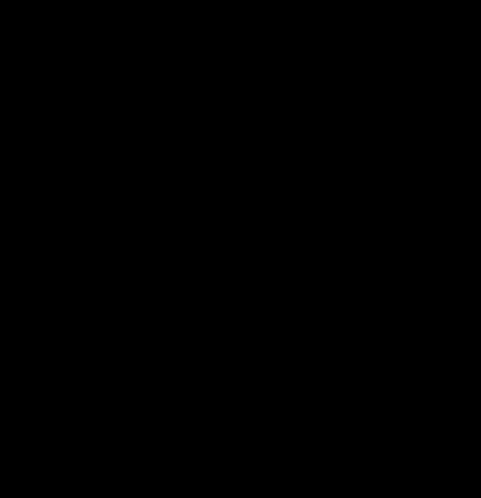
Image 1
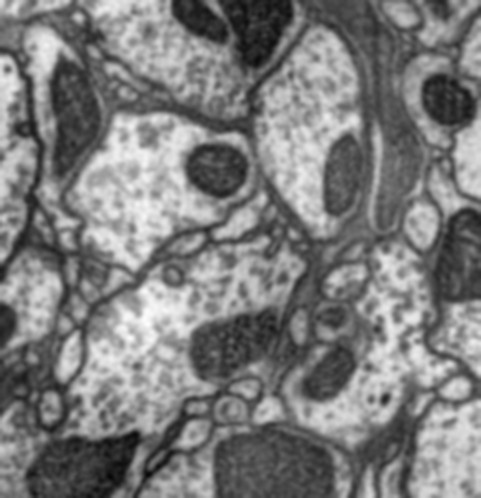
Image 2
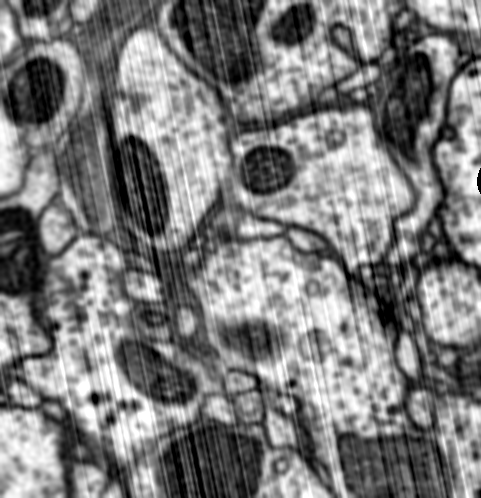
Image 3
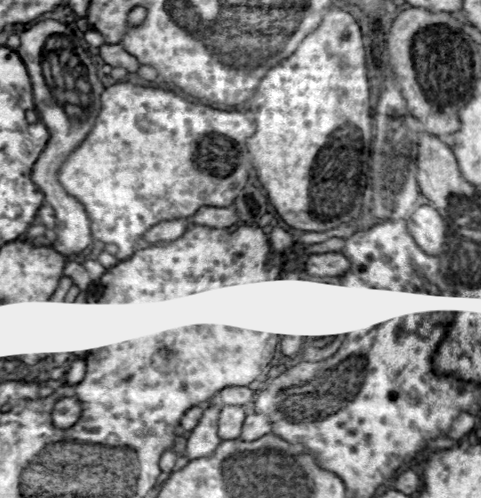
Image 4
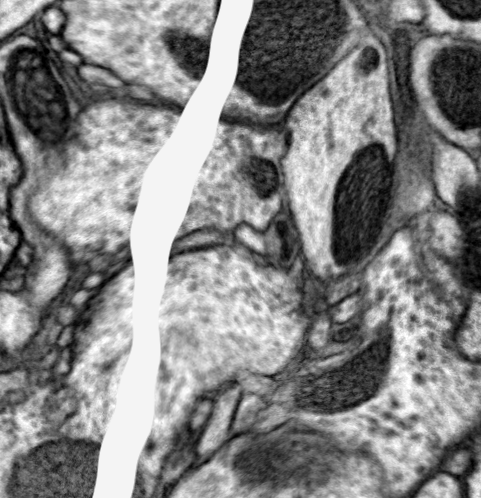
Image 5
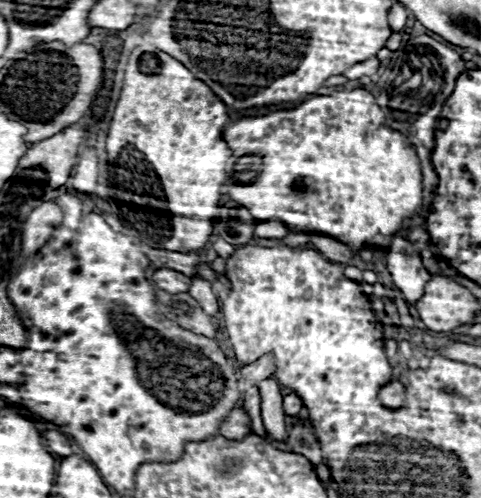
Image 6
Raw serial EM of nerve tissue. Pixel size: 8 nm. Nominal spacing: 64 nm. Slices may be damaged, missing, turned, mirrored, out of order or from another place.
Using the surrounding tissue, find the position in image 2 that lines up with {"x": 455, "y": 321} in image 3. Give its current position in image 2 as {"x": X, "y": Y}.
{"x": 23, "y": 315}

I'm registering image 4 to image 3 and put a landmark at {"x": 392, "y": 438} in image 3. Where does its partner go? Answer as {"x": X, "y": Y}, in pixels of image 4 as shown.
{"x": 89, "y": 445}

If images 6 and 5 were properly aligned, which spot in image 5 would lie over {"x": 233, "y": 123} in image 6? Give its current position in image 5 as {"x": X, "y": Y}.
{"x": 280, "y": 128}

